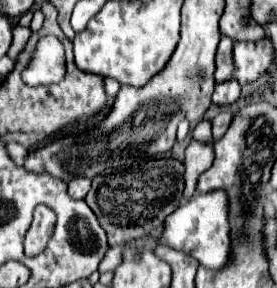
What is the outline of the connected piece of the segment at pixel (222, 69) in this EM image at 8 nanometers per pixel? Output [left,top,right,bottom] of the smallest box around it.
[215,36,233,82]

